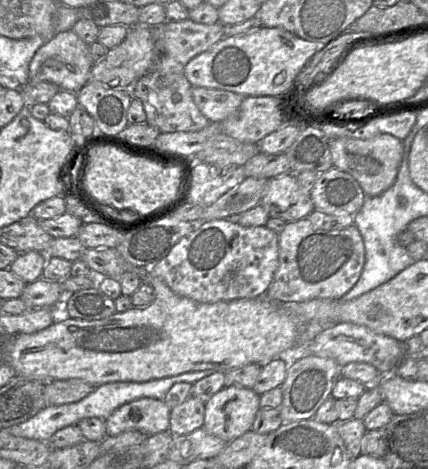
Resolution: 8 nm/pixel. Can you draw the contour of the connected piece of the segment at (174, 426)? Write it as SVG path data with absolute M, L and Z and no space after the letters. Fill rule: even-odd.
M190 396L183 403L170 409L169 430L174 436L189 434L204 423L204 403Z

